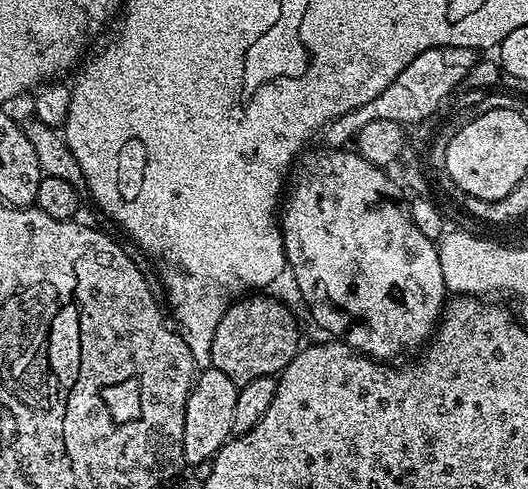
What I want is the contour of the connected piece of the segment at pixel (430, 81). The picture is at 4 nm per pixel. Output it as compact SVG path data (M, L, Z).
M448 45L423 51L411 59L411 63L399 71L397 78L383 92L375 95L375 99L371 99L371 103L363 103L363 107L347 111L342 117L334 117L323 130L324 144L329 147L348 146L356 138L357 132L367 127L367 123L390 121L402 127L410 127L427 120L440 107L444 97L451 96L457 88L465 85L466 75L478 60L478 54L467 47Z

